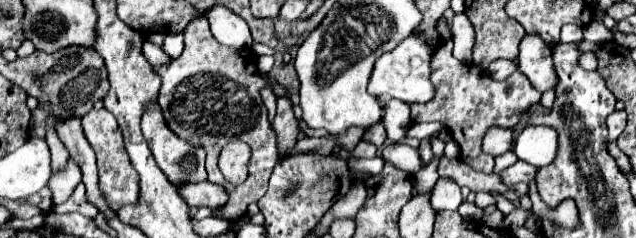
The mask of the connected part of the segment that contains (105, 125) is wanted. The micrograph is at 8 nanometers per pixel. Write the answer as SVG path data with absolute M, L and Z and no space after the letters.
M90 110L86 118L82 118L84 126L84 136L90 142L90 146L96 152L98 158L98 172L100 172L100 186L102 192L106 194L106 200L110 202L112 210L120 210L124 204L134 204L138 200L138 174L130 166L128 154L124 150L124 140L122 140L122 130L118 128L116 118L106 110Z

